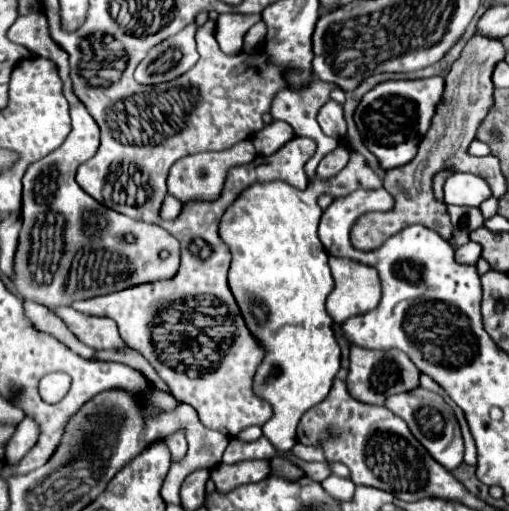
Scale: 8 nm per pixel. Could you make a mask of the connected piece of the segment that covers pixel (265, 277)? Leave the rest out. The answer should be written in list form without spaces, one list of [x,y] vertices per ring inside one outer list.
[[[314,79],[306,89],[282,89],[272,99],[270,115],[274,119],[288,121],[296,135],[316,141],[316,153],[304,167],[308,175],[307,189],[300,191],[286,181],[252,183],[224,211],[218,229],[222,241],[232,253],[228,271],[230,291],[240,307],[248,331],[266,351],[252,379],[252,391],[272,407],[272,417],[262,425],[262,431],[264,437],[268,437],[280,451],[294,447],[300,417],[310,407],[326,399],[332,381],[341,369],[340,347],[332,331],[332,319],[324,307],[334,281],[328,267],[328,253],[318,239],[322,209],[332,203],[332,197],[344,197],[357,189],[382,187],[382,179],[358,153],[352,153],[350,163],[338,175],[330,179],[320,179],[316,175],[320,159],[339,145],[339,140],[336,144],[336,139],[320,133],[316,123],[316,113],[330,99],[332,89],[336,87]]]

